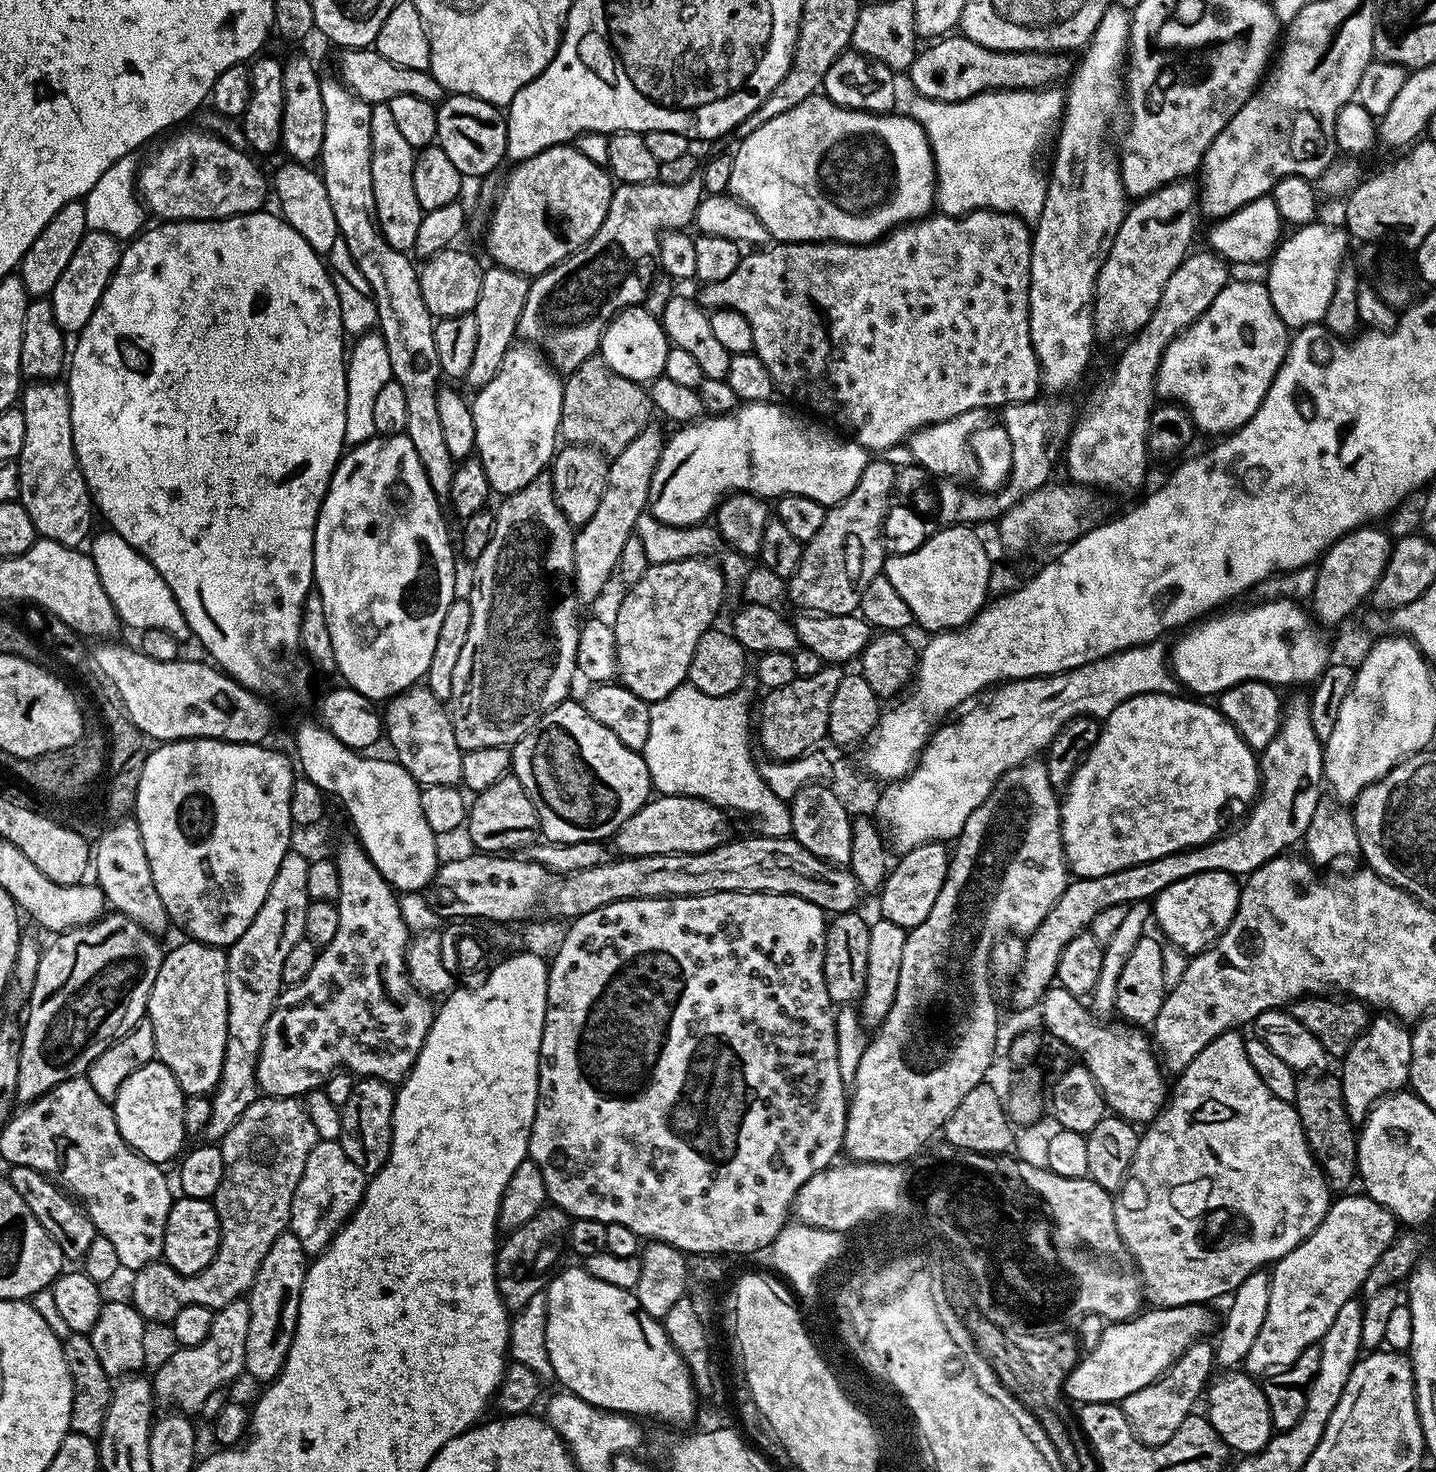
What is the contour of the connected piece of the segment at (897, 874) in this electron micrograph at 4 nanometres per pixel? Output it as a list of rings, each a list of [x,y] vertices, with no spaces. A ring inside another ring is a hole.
[[[944,842],[923,844],[903,853],[893,863],[888,877],[879,890],[879,915],[885,920],[902,926],[905,930],[917,928],[919,924],[926,922],[926,917],[930,915],[934,902],[938,902],[938,894],[942,894],[942,886],[946,882],[948,873],[949,859],[950,848]]]

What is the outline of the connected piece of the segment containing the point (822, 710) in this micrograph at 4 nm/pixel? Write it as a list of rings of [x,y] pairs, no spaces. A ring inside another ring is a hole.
[[[825,666],[818,674],[797,676],[790,686],[782,686],[778,690],[765,695],[764,705],[760,708],[760,744],[764,747],[765,757],[777,760],[797,760],[800,756],[809,755],[820,739],[828,736],[830,722],[830,698],[834,698],[834,690],[838,690],[838,682],[846,675],[840,666]]]

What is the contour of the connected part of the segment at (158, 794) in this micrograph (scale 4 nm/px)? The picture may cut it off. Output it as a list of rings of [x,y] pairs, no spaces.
[[[173,740],[171,742],[161,743],[151,753],[150,751],[145,755],[144,765],[142,766],[142,774],[138,782],[138,790],[136,791],[136,798],[134,801],[134,819],[136,825],[140,828],[142,834],[142,842],[146,850],[146,858],[150,862],[150,874],[154,878],[154,886],[158,890],[158,894],[162,898],[162,906],[166,906],[168,911],[168,919],[173,925],[177,924],[180,928],[185,928],[189,933],[187,934],[191,939],[199,940],[201,944],[211,944],[213,946],[231,946],[238,938],[242,938],[242,934],[250,926],[250,922],[254,922],[254,914],[258,914],[258,910],[262,906],[262,902],[266,902],[266,894],[270,890],[270,882],[274,882],[274,874],[278,874],[278,866],[282,866],[282,858],[290,851],[288,844],[292,840],[292,832],[294,833],[294,825],[290,818],[290,790],[292,789],[292,781],[294,773],[292,768],[288,765],[288,760],[280,752],[275,752],[272,748],[264,748],[263,743],[258,744],[227,744],[224,740]]]

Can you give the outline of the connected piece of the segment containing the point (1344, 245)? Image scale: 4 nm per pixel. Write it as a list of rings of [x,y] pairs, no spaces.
[[[1320,223],[1305,224],[1297,227],[1293,231],[1296,232],[1293,236],[1285,235],[1267,265],[1269,268],[1266,283],[1270,302],[1274,302],[1274,310],[1278,314],[1278,318],[1282,318],[1282,322],[1290,330],[1299,330],[1305,328],[1307,324],[1318,324],[1323,321],[1331,295],[1334,293],[1335,279],[1338,278],[1340,268],[1346,263],[1344,255],[1347,254],[1348,242],[1350,243],[1348,232],[1340,226],[1335,228],[1332,224]]]

